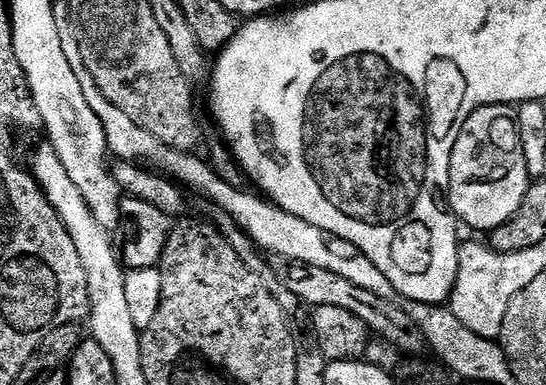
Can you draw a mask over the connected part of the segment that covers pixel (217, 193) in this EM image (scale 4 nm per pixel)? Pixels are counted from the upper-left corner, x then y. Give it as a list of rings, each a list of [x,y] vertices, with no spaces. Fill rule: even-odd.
[[[75,34],[64,36],[62,50],[70,62],[70,70],[74,70],[78,83],[82,85],[82,95],[86,98],[86,103],[90,105],[90,110],[94,110],[94,114],[98,114],[98,122],[102,122],[102,134],[106,134],[108,151],[117,161],[147,162],[153,169],[189,193],[192,191],[205,196],[210,203],[220,207],[219,211],[223,215],[234,218],[236,225],[252,239],[257,249],[265,253],[273,252],[276,258],[310,262],[310,266],[322,266],[326,270],[334,270],[334,274],[342,274],[346,282],[354,282],[354,286],[362,286],[362,290],[370,290],[378,294],[378,298],[397,299],[394,286],[390,286],[390,278],[386,278],[386,274],[382,274],[382,270],[378,270],[378,266],[374,266],[370,258],[361,255],[354,258],[338,258],[329,250],[325,233],[321,232],[318,226],[310,226],[310,222],[282,210],[277,204],[261,195],[254,196],[250,192],[236,188],[238,186],[235,183],[222,179],[211,163],[205,157],[203,160],[202,157],[196,156],[195,151],[186,152],[174,146],[166,146],[166,142],[154,138],[150,130],[142,130],[138,122],[133,122],[122,110],[118,110],[118,106],[114,106],[114,102],[110,102],[110,98],[106,98],[106,94],[102,94],[102,90],[98,90],[98,82],[94,82],[94,74],[90,74],[90,70],[86,70],[86,62],[82,62],[82,50],[78,46],[78,38]]]

